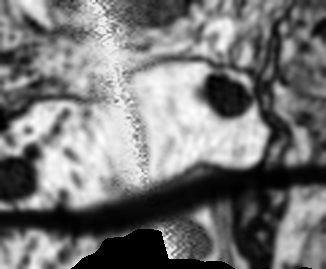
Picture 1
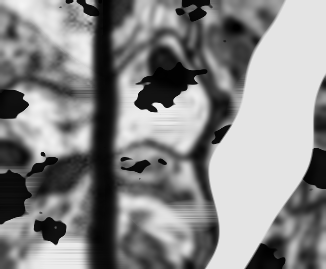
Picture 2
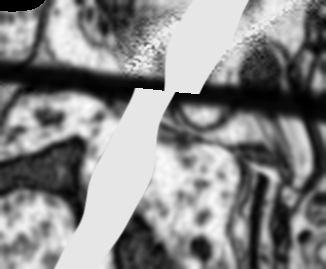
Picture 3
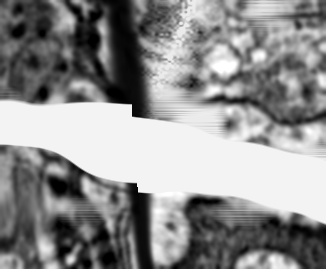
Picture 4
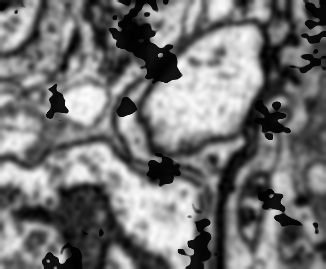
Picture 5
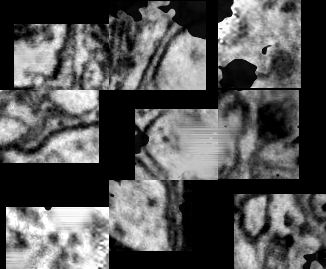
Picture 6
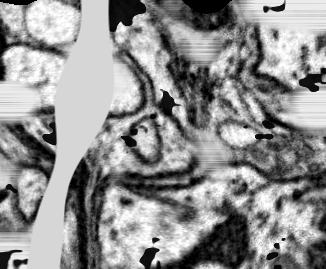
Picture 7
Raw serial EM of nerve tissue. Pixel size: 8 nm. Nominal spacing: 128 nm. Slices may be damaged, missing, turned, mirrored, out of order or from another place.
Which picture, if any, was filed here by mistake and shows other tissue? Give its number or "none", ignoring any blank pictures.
none

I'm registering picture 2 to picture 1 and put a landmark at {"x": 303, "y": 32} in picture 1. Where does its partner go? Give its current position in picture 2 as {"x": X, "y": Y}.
{"x": 225, "y": 8}

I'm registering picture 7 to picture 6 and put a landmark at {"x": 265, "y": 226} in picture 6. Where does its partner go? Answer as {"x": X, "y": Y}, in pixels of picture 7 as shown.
{"x": 14, "y": 223}

